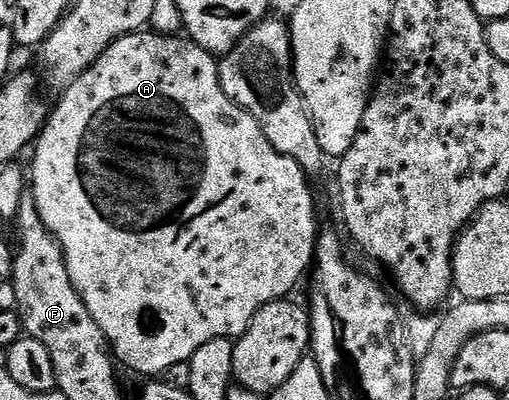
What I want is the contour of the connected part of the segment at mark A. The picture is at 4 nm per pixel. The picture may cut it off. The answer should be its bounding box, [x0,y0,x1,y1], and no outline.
[31,31,319,375]

